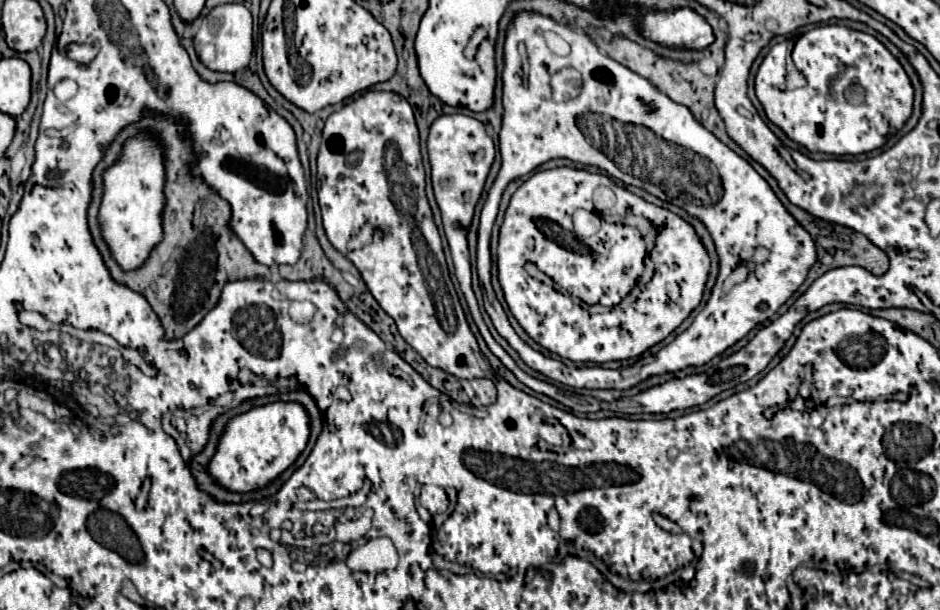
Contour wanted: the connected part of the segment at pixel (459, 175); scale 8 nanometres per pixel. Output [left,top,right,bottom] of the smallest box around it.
[427,114,589,412]

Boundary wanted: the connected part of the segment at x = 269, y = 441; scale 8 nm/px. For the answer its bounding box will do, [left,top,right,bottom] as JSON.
[209,402,309,492]

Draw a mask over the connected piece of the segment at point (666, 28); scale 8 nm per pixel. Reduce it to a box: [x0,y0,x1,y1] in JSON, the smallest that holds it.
[639,8,713,50]

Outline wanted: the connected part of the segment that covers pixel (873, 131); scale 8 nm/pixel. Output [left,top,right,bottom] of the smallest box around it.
[755,26,913,154]

